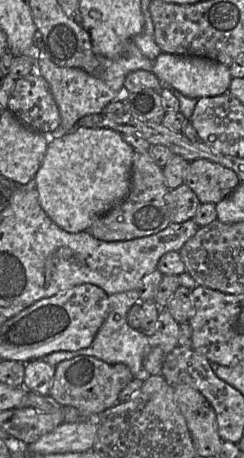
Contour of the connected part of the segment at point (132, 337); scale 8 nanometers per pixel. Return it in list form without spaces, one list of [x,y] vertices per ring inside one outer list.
[[[133,289],[110,295],[107,317],[95,336],[93,343],[89,347],[79,349],[76,352],[83,354],[83,356],[95,357],[109,364],[125,364],[131,370],[134,378],[144,381],[146,373],[143,361],[152,348],[150,338],[140,330],[131,328],[127,322],[127,314],[130,308],[140,303],[140,293],[141,290]]]

